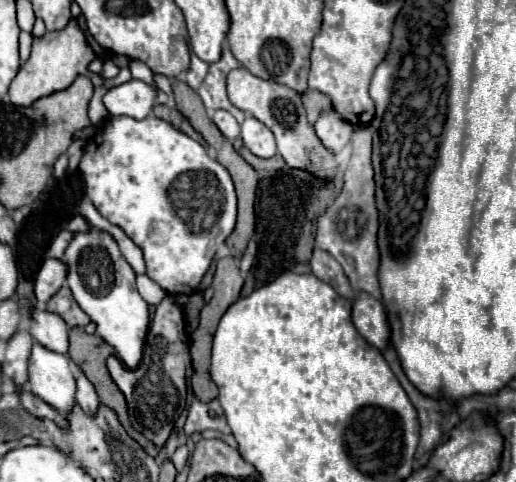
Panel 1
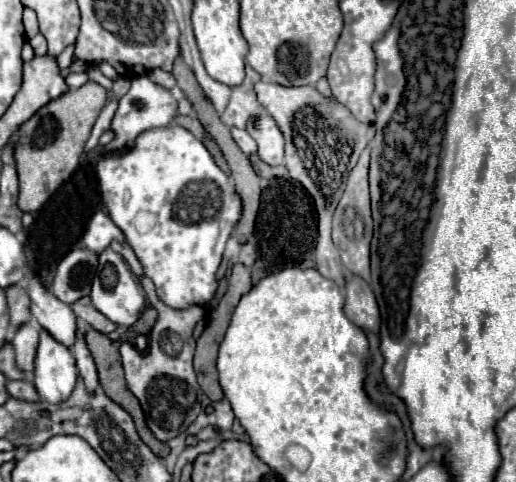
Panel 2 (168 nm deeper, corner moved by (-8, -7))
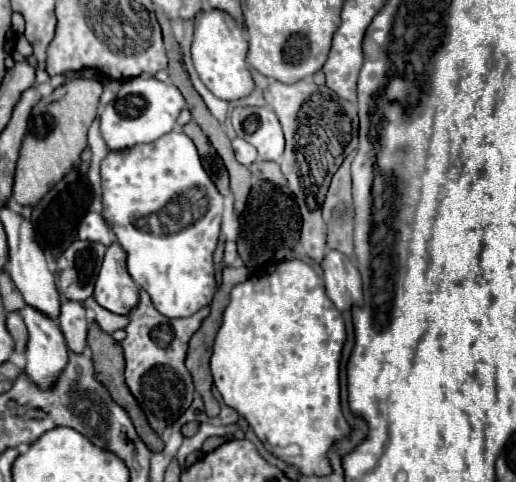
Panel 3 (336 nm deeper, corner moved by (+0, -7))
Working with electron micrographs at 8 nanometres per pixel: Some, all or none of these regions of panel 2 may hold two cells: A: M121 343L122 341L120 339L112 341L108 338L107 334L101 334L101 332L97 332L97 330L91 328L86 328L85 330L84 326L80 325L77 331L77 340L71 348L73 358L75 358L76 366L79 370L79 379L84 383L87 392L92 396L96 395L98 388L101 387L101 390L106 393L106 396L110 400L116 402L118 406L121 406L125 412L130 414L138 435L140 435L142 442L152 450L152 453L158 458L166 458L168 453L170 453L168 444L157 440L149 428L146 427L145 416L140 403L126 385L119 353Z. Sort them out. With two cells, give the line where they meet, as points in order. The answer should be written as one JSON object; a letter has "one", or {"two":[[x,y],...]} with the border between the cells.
{"A":{"two":[[85,330],[82,337],[93,359],[99,386]]}}

